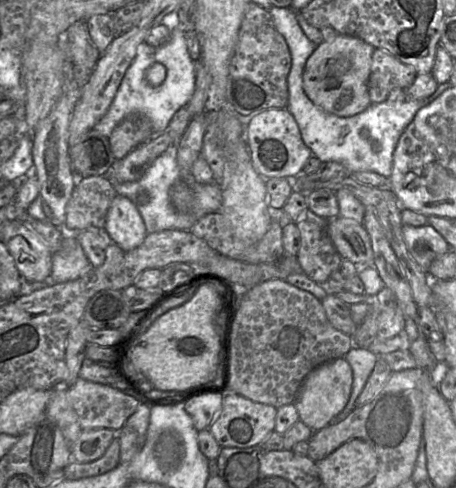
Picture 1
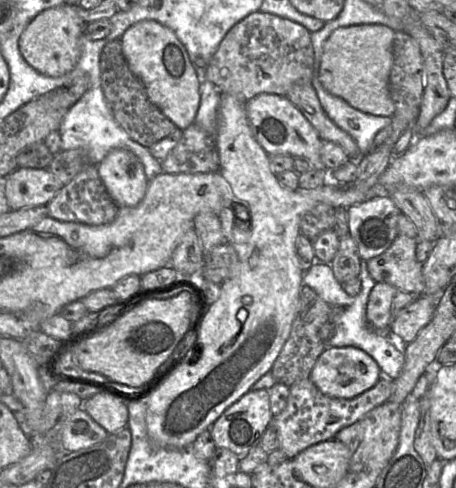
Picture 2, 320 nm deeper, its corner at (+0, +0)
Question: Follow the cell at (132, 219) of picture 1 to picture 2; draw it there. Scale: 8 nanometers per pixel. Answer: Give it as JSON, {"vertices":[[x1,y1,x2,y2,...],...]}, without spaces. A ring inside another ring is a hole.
{"vertices":[[115,148,97,168,107,192,119,207,133,207,142,201,148,179,142,162,134,153]]}

